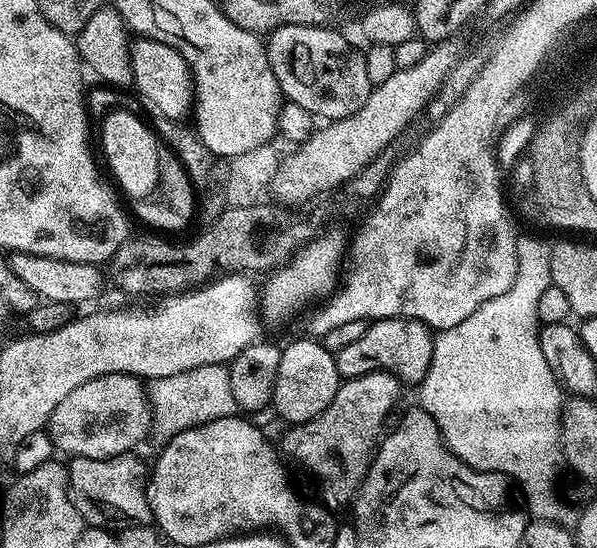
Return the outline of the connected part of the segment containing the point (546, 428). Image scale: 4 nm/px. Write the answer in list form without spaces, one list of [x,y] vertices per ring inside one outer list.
[[[517,236],[517,273],[515,274],[515,282],[503,294],[499,294],[495,298],[491,298],[487,302],[483,302],[475,310],[475,314],[471,314],[467,318],[463,318],[463,322],[459,322],[459,326],[451,326],[450,328],[438,331],[433,342],[433,357],[431,358],[431,366],[427,370],[427,374],[422,378],[419,391],[421,391],[420,407],[425,409],[427,414],[431,414],[431,418],[435,418],[437,429],[441,431],[441,437],[445,439],[445,444],[461,459],[467,466],[478,468],[481,472],[499,472],[502,476],[515,482],[521,487],[521,492],[525,495],[523,499],[524,507],[527,509],[528,515],[534,521],[545,520],[549,524],[560,524],[562,526],[576,525],[578,513],[573,512],[573,508],[567,501],[561,500],[561,496],[557,493],[557,479],[561,476],[561,468],[563,469],[563,457],[561,455],[561,410],[563,407],[563,389],[557,382],[556,374],[551,370],[551,366],[547,366],[547,358],[543,358],[543,350],[541,349],[541,334],[539,331],[539,323],[537,321],[536,311],[538,309],[539,298],[543,292],[552,285],[551,278],[551,258],[549,257],[550,245],[544,244],[537,236]]]

